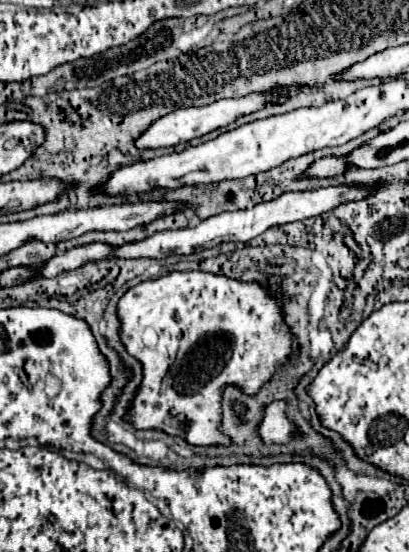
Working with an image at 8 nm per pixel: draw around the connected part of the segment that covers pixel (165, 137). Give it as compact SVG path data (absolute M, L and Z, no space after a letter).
M277 91L275 95L271 93L253 93L253 95L247 95L247 97L241 97L241 99L221 99L221 101L215 101L213 105L207 105L207 107L189 107L189 109L177 109L165 117L159 117L153 125L149 125L149 129L145 129L135 141L133 145L137 149L159 149L159 147L175 147L179 143L187 143L195 137L201 137L201 135L207 135L209 131L215 131L219 127L225 127L229 123L233 123L237 117L241 115L247 115L247 113L253 113L257 109L261 109L265 103L269 101L283 101L287 95L287 91Z

